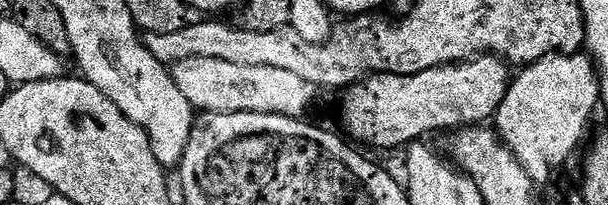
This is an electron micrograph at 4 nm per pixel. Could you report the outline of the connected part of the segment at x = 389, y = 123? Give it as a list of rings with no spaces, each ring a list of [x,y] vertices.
[[[491,54],[476,56],[464,63],[448,63],[442,67],[423,69],[414,75],[379,75],[370,73],[344,88],[341,99],[341,119],[349,130],[350,140],[374,143],[381,151],[393,151],[396,147],[408,148],[409,144],[424,140],[432,131],[456,132],[462,127],[484,124],[497,114],[503,97],[509,92],[510,64]]]

